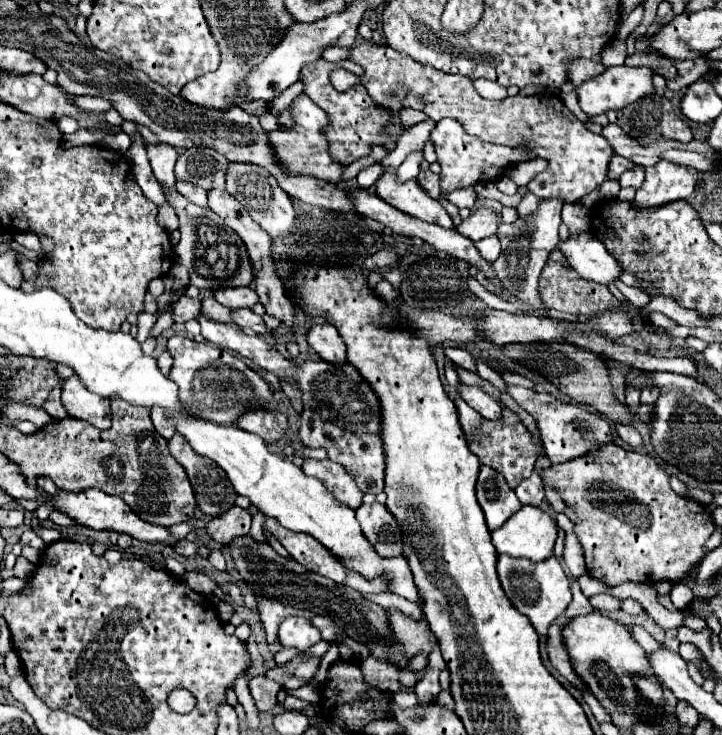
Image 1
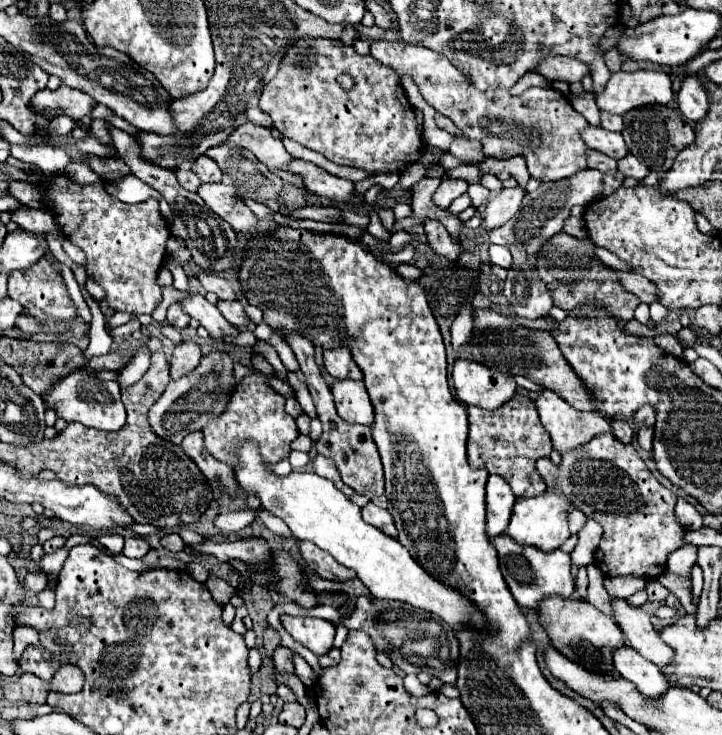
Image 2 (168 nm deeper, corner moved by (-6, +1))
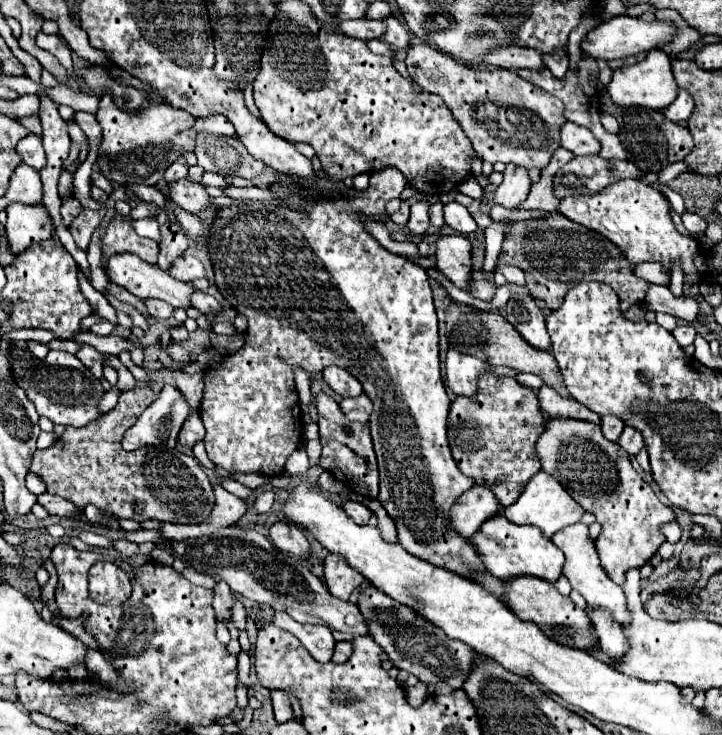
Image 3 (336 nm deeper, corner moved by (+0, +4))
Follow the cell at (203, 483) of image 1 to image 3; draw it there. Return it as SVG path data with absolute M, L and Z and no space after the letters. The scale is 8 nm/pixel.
M192 411L188 415L188 421L184 421L182 429L180 429L180 435L178 435L178 441L186 447L194 447L196 441L204 439L204 425L202 425L202 419L200 419L200 413L198 411Z

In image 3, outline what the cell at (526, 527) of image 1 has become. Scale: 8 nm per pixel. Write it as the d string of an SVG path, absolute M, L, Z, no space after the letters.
M538 471L526 485L526 489L522 491L522 495L518 497L518 501L504 509L504 515L508 521L516 523L516 525L536 525L538 529L542 529L542 533L546 537L552 537L554 531L560 531L562 527L574 525L580 521L580 517L584 515L584 509L570 497L570 493L548 473Z

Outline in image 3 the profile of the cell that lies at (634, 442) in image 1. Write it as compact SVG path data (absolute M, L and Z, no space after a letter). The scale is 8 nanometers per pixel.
M604 415L600 421L600 429L602 429L602 435L606 439L616 441L624 429L624 423L620 419L616 419L616 415Z

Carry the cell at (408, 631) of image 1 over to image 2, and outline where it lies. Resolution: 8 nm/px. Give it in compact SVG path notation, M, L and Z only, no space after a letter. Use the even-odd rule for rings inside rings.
M362 596L362 598L358 598L358 610L354 614L346 616L346 618L340 616L338 610L332 608L332 606L318 606L318 608L310 608L310 610L304 610L294 602L274 606L267 617L269 626L278 631L282 646L289 648L296 654L300 654L310 664L316 676L319 677L323 669L318 664L318 657L308 648L294 641L283 628L279 620L279 615L283 614L318 616L318 618L324 618L324 620L332 622L336 628L344 626L350 632L352 630L362 630L372 638L376 650L384 652L388 658L392 658L396 662L396 666L400 666L406 674L418 674L424 668L428 668L442 682L448 682L448 684L456 682L458 640L454 638L452 628L446 622L442 622L442 618L438 618L434 614L428 614L428 612L422 612L414 606L408 606L408 604L402 604L402 602L396 602L396 600L368 600L368 598ZM430 656L432 656L432 660L428 660Z

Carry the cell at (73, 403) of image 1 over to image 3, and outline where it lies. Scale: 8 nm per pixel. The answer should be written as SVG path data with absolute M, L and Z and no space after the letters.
M8 349L6 355L10 359L10 371L14 375L14 381L26 391L38 415L48 417L52 423L62 423L76 429L100 417L96 403L102 399L104 389L76 355L70 355L66 351L48 351L44 359L22 359L14 349Z

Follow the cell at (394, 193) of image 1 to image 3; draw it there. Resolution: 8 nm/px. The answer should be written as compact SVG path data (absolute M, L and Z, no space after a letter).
M440 235L436 239L436 265L460 289L472 285L472 245L462 235Z

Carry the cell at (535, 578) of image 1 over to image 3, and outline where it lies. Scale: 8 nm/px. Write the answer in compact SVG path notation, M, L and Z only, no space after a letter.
M502 513L486 519L468 543L472 543L472 547L480 553L484 567L504 583L516 575L534 575L548 583L556 583L562 575L564 553L548 537L544 537L538 527L514 525Z

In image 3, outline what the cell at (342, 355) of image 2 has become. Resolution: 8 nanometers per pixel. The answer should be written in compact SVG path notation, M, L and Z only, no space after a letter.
M326 367L322 371L322 377L330 385L330 389L334 393L338 393L340 397L358 397L358 395L362 395L360 381L354 379L348 371L344 371L340 367Z

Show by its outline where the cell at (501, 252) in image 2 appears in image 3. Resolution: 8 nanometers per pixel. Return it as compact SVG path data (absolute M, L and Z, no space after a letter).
M498 267L496 271L502 273L502 275L506 275L508 283L514 283L514 285L526 285L526 281L524 281L524 271L520 271L518 267Z

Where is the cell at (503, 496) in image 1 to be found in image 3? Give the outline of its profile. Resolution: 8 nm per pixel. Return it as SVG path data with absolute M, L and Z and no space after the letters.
M474 485L470 487L452 507L448 513L448 525L464 539L472 537L476 529L484 523L484 519L496 515L500 505L496 503L496 497L492 497L492 491L488 487Z

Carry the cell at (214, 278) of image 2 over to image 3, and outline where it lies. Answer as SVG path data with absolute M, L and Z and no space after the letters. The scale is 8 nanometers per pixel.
M180 255L180 257L176 257L176 259L172 261L168 273L170 273L174 279L178 279L178 281L190 283L192 279L204 277L204 267L202 267L202 263L200 263L196 257L192 257L192 255Z

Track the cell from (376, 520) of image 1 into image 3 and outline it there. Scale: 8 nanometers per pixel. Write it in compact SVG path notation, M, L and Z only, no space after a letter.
M344 501L342 509L358 525L368 525L370 515L372 515L372 513L368 513L368 509L362 503L356 503L356 501Z

